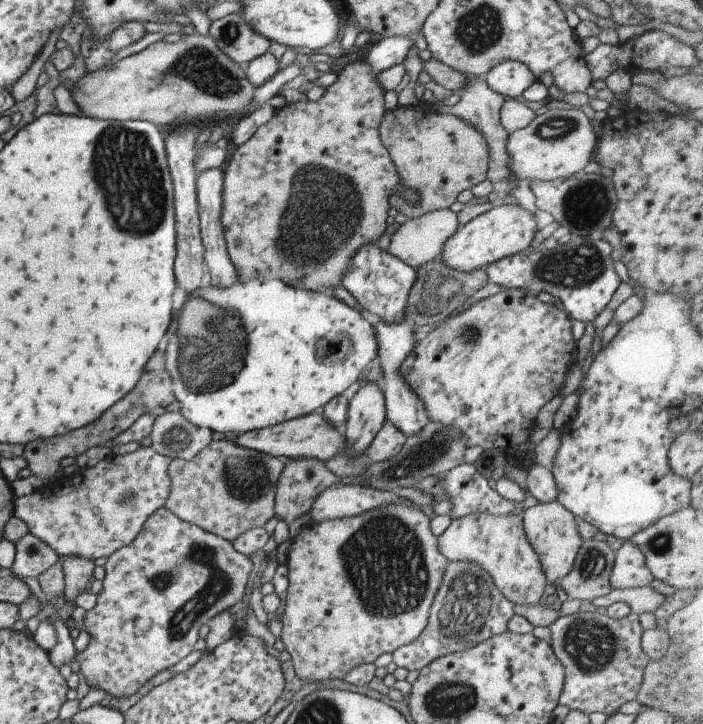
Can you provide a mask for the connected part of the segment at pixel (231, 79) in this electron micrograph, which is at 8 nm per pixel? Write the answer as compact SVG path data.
M196 31L194 34L184 33L179 42L168 44L159 41L134 56L122 58L115 66L104 66L88 72L74 84L71 94L78 110L82 110L86 117L115 121L144 120L160 129L166 124L180 124L182 120L188 122L206 117L213 120L231 115L250 104L254 90L246 78L244 67L224 54L212 36L202 36Z

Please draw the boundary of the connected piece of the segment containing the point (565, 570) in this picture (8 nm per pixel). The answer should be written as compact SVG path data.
M558 500L539 502L538 505L526 509L521 517L528 542L532 542L538 558L542 560L540 564L544 568L548 585L554 585L556 581L560 582L564 576L570 574L576 554L584 542L578 531L577 517L570 510L566 510Z

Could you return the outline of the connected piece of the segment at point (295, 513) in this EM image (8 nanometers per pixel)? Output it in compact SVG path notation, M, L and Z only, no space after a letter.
M292 458L285 460L284 472L280 474L278 486L276 486L274 517L277 517L284 524L292 524L298 518L310 513L313 508L314 500L332 484L339 482L339 478L325 467L323 462L316 458Z

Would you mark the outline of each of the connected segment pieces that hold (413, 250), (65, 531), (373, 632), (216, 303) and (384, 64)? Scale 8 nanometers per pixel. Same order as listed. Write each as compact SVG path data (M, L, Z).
M449 209L428 212L419 218L412 218L396 230L388 246L388 252L394 254L401 262L411 268L418 269L424 264L439 258L444 244L458 232L460 228L457 214Z
M141 447L123 455L111 454L96 466L79 468L71 477L61 477L42 491L14 498L13 515L20 518L28 526L29 533L50 546L60 558L86 558L92 562L102 557L108 558L120 548L133 544L146 520L164 507L172 490L172 480L168 474L171 460L151 447Z
M405 501L404 504L386 504L386 506L380 506L380 508L374 508L374 510L368 510L368 512L362 512L362 514L349 518L328 519L320 523L311 521L307 528L303 527L301 532L290 540L291 546L289 546L284 563L288 568L290 584L288 584L286 606L284 606L281 619L282 636L279 638L282 639L285 650L292 657L291 664L298 674L297 678L302 678L305 682L343 680L352 668L365 663L374 663L380 654L392 655L394 650L414 642L424 632L424 628L428 626L428 618L430 618L430 606L436 599L434 594L440 582L444 580L449 563L438 550L438 537L432 534L432 528L430 528L432 519L414 504Z
M206 272L206 278L203 278L204 284L200 286L198 294L192 292L177 319L171 321L167 333L171 331L172 334L164 350L166 370L172 376L171 386L176 401L176 410L184 416L184 420L188 420L190 424L198 428L209 429L212 432L232 432L232 434L242 435L246 432L261 430L265 427L275 426L305 416L307 413L319 412L330 400L353 389L362 376L375 364L378 355L378 344L371 319L357 308L344 304L342 300L338 300L334 295L312 290L299 290L298 287L294 286L290 288L282 280L275 279L265 281L250 278L246 282L242 282L238 277L236 282L232 282L232 286L228 286L228 288L214 286L212 280L207 281L208 272Z
M390 36L372 46L365 60L374 72L382 73L388 68L404 63L410 48L414 46L410 36Z

